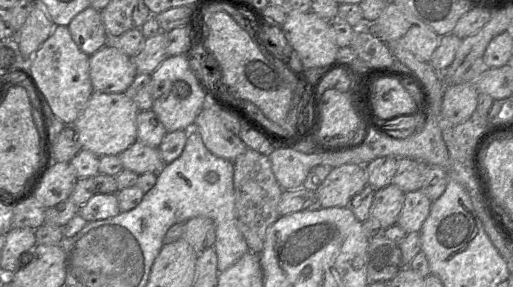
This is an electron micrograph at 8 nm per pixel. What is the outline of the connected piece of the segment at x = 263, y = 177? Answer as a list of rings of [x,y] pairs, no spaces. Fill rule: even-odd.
[[[247,148],[234,160],[233,167],[236,225],[250,251],[260,254],[268,227],[280,217],[277,205],[283,190],[272,172],[269,158],[256,150]]]

